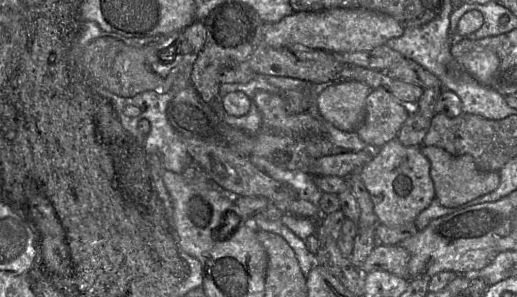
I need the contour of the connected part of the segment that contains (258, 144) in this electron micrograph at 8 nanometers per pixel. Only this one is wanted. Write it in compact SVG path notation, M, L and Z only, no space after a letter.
M192 85L175 94L167 106L166 116L182 137L228 147L243 157L263 157L283 170L303 172L311 176L338 176L346 179L372 160L380 148L367 145L361 151L349 152L336 146L320 120L307 112L288 112L286 101L280 94L260 90L256 92L253 101L262 118L261 127L255 135L249 135L222 121Z

